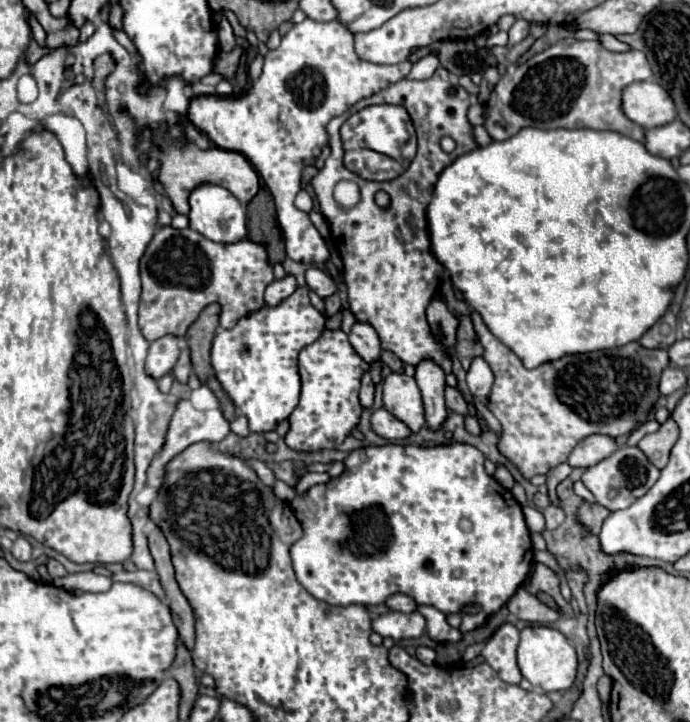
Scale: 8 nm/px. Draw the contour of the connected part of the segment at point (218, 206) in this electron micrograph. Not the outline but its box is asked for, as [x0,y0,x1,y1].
[190,183,246,243]

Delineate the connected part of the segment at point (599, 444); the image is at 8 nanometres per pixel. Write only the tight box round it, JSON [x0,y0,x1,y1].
[568,435,618,467]

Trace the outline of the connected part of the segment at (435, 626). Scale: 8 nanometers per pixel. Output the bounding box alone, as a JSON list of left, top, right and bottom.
[418,605,462,643]

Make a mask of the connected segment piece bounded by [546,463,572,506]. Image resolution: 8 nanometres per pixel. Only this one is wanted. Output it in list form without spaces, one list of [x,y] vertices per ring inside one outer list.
[[[562,463],[562,465],[554,467],[554,469],[548,473],[548,481],[546,481],[546,485],[548,485],[548,495],[550,501],[555,506],[558,506],[556,485],[558,485],[562,479],[566,479],[570,473],[572,473],[572,467],[570,467],[568,463]]]

